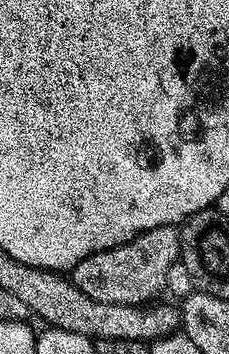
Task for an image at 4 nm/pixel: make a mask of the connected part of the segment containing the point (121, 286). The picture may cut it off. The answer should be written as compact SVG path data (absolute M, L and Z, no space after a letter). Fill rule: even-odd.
M177 226L148 229L124 245L84 257L81 266L86 270L86 279L90 284L82 281L78 283L78 288L80 293L90 293L92 301L133 307L146 305L157 300L161 296L158 294L163 294L168 281L168 269L179 262L181 254L182 232Z

